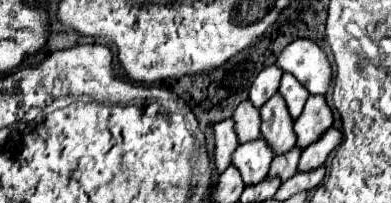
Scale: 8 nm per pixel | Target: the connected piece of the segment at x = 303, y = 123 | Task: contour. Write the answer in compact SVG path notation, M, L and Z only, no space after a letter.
M309 96L301 116L293 124L295 136L297 136L297 148L305 150L307 144L317 142L327 128L333 124L333 114L325 102L323 96Z

